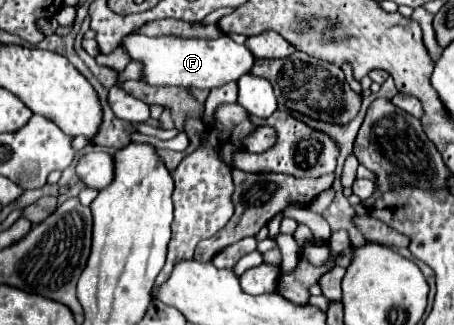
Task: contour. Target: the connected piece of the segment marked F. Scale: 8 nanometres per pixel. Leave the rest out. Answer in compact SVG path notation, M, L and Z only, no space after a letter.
M126 35L122 47L130 53L132 59L144 63L144 81L150 85L214 89L230 81L238 81L244 73L252 69L256 61L246 45L236 45L228 35L222 35L218 39Z

